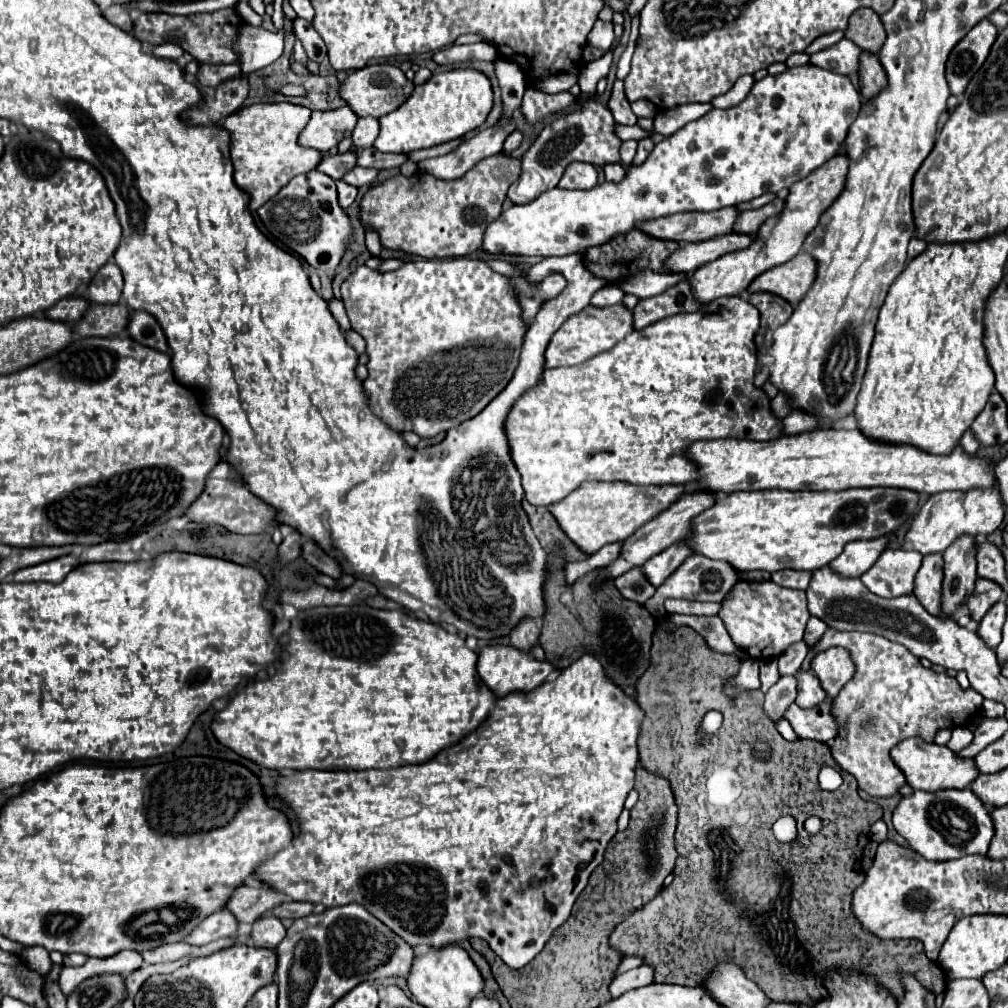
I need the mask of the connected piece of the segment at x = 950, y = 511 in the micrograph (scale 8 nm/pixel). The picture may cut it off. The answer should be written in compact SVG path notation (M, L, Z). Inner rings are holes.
M997 488L989 492L939 492L921 506L919 514L911 522L909 532L905 534L905 542L909 542L911 548L923 556L945 552L947 546L951 546L959 536L989 536L1001 526L1003 514L1005 508L1001 504Z

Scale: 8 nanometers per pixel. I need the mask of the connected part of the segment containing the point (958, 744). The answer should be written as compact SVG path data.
M961 726L961 728L953 730L953 736L951 736L947 748L953 748L953 752L961 752L963 748L967 748L971 744L971 740L973 740L973 732L969 728Z

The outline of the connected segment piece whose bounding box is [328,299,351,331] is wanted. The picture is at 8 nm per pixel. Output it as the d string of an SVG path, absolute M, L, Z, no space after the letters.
M332 299L330 302L328 302L328 306L333 317L337 320L340 328L343 331L350 330L351 325L342 301L337 299Z

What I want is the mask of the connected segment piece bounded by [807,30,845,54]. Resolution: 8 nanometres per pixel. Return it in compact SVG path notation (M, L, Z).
M841 30L831 32L831 34L823 34L823 36L819 36L819 38L807 48L807 52L809 52L809 54L815 54L815 52L819 52L819 50L823 50L823 48L829 48L829 46L837 44L843 36L845 36L845 34L843 34Z

